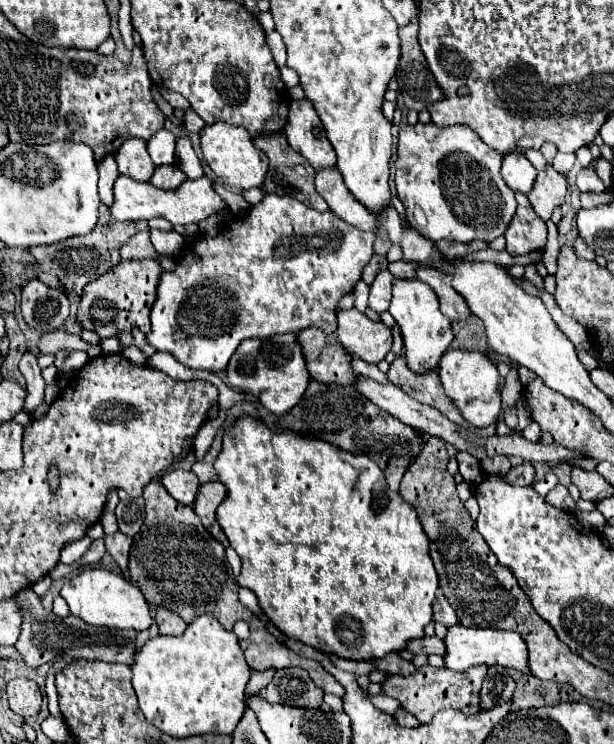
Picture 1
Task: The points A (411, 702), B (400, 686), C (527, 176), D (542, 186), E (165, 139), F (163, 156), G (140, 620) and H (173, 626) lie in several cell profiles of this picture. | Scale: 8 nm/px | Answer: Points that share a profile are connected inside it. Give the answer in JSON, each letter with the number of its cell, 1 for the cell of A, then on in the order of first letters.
{"A":1,"B":1,"C":2,"D":3,"E":4,"F":4,"G":5,"H":6}

